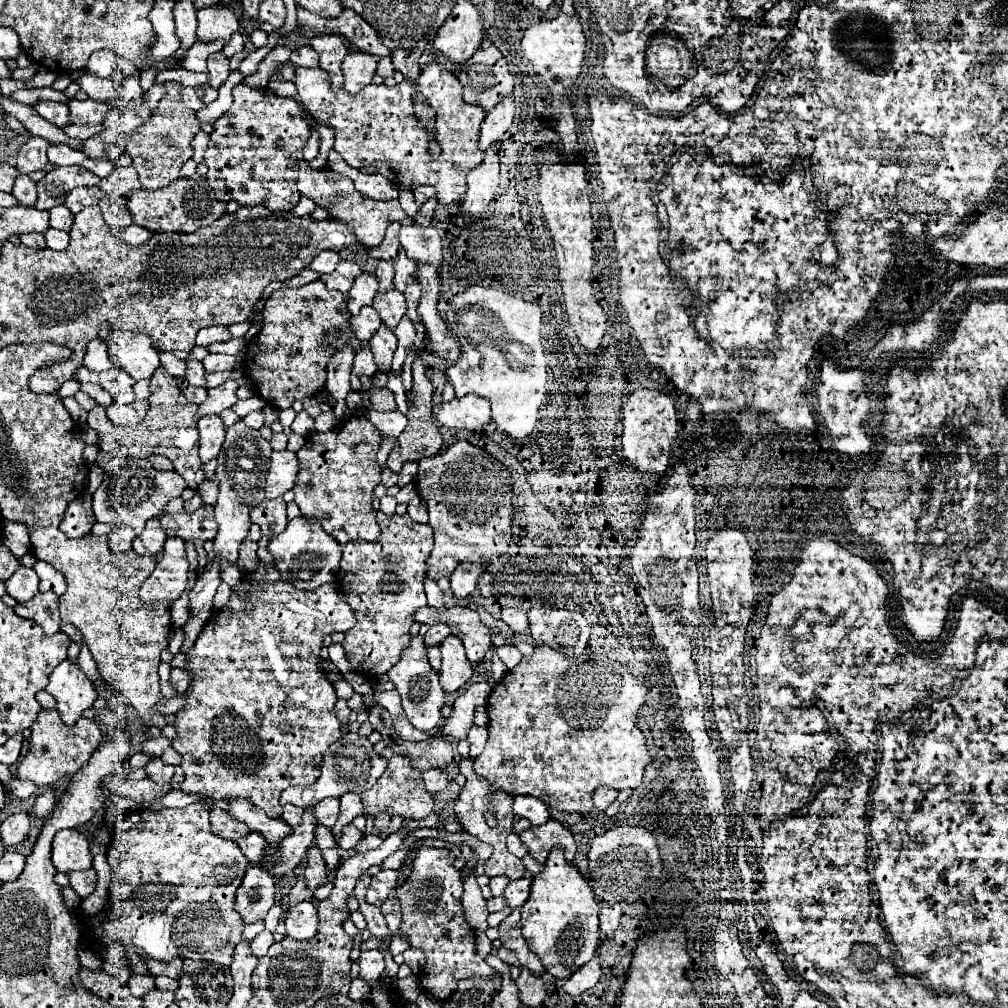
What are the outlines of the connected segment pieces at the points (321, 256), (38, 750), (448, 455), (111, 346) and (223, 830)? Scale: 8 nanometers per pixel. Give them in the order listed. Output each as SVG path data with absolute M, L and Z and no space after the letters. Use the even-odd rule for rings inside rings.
M326 249L326 251L320 251L320 253L318 253L318 255L312 259L312 263L310 263L310 269L318 271L320 275L324 275L324 273L330 273L330 271L334 271L334 269L336 269L336 265L338 265L338 261L340 261L338 253L336 253L336 251L330 251L330 249Z
M56 707L42 709L38 713L38 719L32 723L30 731L32 731L30 749L28 749L26 757L20 761L16 775L20 779L30 779L36 785L46 785L46 787L66 775L72 777L82 765L86 765L86 761L92 757L92 753L100 747L100 743L104 739L102 729L98 727L98 723L94 719L80 717L74 725L64 725Z
M456 441L444 453L426 457L418 463L414 485L428 507L428 523L434 529L434 549L426 559L432 579L448 577L450 563L476 563L486 567L514 547L514 487L510 487L510 469L502 459L496 459L468 441ZM458 547L462 549L462 557L456 557ZM436 561L438 571L434 571Z
M112 331L108 339L108 355L118 369L128 371L134 381L150 379L160 367L160 353L150 337L134 331Z
M218 807L210 811L210 829L212 833L232 841L238 841L250 833L250 827L246 827L246 823L240 823L226 809L218 809Z

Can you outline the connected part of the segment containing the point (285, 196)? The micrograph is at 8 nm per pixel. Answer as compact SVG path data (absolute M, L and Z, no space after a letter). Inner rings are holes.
M236 85L232 89L232 107L214 121L214 131L210 133L210 143L204 155L208 165L208 183L216 193L218 201L238 201L240 205L266 205L272 211L290 211L300 195L296 189L298 165L302 161L302 147L310 137L310 125L300 117L298 103L292 97L280 97L270 89L256 91L246 85Z

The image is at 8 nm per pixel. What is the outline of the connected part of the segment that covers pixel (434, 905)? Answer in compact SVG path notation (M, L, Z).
M420 847L408 879L396 887L402 907L400 931L408 943L426 953L420 985L436 1001L448 999L462 979L496 979L496 971L484 963L474 947L474 929L466 923L462 909L462 873L454 867L454 853L448 849Z

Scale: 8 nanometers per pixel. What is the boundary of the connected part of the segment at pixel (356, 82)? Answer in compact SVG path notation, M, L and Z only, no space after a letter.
M352 51L346 55L342 63L342 73L344 73L344 89L350 95L356 95L360 89L364 89L376 71L378 57L362 53L362 51Z

